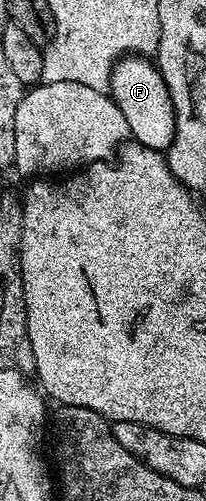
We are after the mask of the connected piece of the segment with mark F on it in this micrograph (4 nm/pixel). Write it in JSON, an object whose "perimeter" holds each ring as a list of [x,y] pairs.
{"perimeter":[[[142,55],[123,57],[112,71],[108,93],[124,113],[130,137],[137,144],[159,151],[169,149],[174,138],[174,108],[168,95],[168,87],[153,60]]]}

